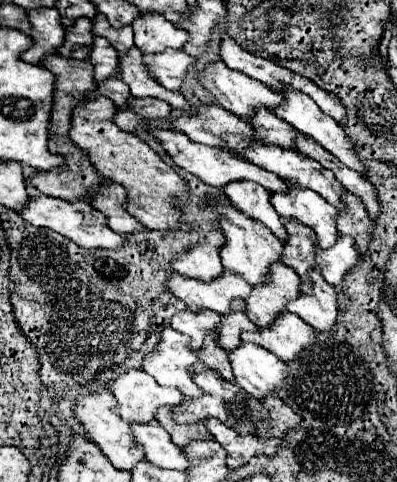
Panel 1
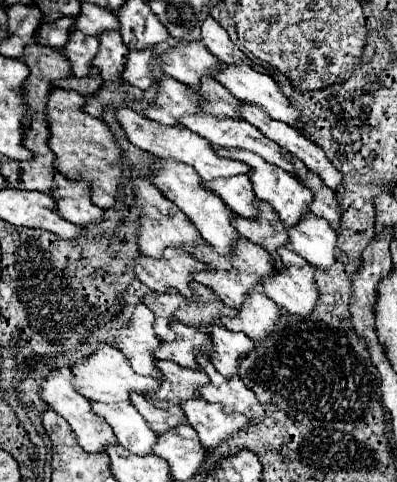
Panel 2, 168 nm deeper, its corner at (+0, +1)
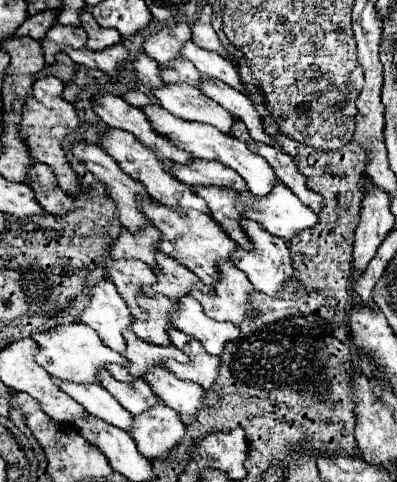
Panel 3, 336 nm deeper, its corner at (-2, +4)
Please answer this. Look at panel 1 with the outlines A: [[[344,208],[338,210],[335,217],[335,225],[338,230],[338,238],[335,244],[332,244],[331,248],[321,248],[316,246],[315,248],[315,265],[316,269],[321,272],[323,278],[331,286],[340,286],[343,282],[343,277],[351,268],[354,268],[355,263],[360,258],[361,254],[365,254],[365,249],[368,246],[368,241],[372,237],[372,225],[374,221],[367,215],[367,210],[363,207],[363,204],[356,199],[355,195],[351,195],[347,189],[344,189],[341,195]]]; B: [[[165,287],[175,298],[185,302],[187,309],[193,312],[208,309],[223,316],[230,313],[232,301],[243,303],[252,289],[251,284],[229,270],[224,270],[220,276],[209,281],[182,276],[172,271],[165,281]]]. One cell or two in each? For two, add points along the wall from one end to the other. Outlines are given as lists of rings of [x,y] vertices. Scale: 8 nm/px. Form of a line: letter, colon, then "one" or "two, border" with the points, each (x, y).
A: two, border (338, 234), (347, 234), (361, 253)
B: one

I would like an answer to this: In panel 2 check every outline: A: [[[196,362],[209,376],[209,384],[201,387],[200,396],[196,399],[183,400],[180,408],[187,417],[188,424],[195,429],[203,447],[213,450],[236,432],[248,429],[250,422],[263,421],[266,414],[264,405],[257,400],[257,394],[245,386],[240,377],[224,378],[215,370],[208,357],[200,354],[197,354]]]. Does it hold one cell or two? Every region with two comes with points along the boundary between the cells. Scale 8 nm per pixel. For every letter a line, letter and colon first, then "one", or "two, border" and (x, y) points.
A: two, border (200, 396), (209, 402), (219, 404), (229, 413), (234, 411), (244, 414), (250, 421)

